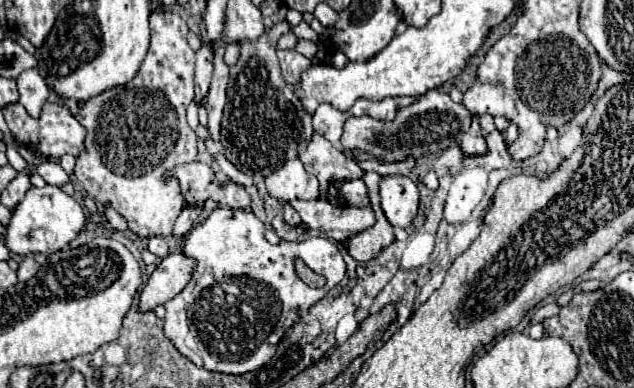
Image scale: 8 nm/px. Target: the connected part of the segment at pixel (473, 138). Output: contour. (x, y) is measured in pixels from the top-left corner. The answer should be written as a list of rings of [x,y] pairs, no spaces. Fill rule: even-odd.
[[[478,117],[472,119],[472,125],[468,129],[468,133],[462,135],[460,139],[460,149],[464,155],[470,155],[470,157],[476,157],[476,155],[486,155],[488,153],[488,147],[486,147],[486,139],[484,135],[480,133],[480,123],[478,123]]]

